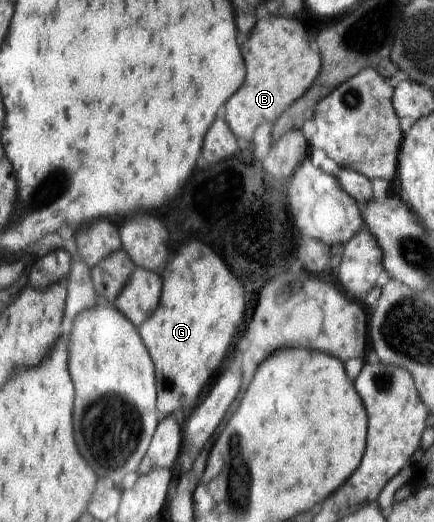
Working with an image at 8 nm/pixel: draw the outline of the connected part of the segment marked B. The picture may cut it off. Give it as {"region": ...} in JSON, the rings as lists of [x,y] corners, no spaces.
{"region":[[[267,17],[256,21],[251,36],[243,42],[247,56],[247,82],[243,92],[227,100],[225,120],[236,138],[251,142],[253,130],[261,122],[277,120],[315,82],[321,70],[321,57],[309,48],[307,32],[296,18]]]}

